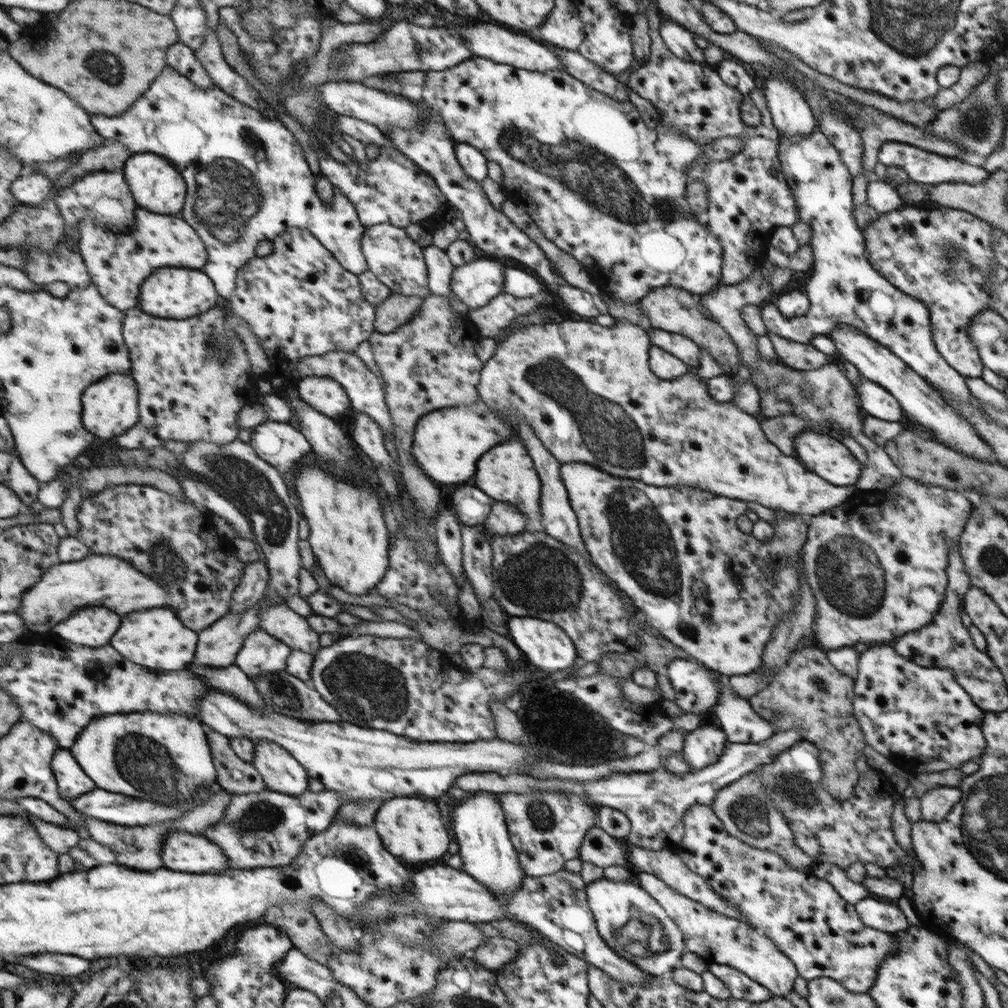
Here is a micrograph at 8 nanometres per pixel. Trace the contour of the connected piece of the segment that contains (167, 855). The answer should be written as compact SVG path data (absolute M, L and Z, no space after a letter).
M187 829L173 830L165 836L161 857L168 869L191 874L221 874L231 868L221 846Z

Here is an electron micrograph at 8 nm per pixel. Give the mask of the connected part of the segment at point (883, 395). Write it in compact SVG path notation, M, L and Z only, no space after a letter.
M861 377L856 392L863 412L886 421L905 422L899 403L889 392L877 383Z

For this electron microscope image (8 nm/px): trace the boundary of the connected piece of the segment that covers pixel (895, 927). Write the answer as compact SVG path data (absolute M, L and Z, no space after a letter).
M867 896L857 901L855 909L860 920L869 928L875 928L881 932L896 933L908 927L907 920L899 907L871 897Z

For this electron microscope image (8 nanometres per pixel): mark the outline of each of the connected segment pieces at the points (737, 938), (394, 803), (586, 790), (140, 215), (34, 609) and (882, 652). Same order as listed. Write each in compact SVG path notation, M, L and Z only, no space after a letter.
M639 871L637 882L651 894L661 908L664 908L669 919L673 919L673 923L684 937L685 948L701 958L705 965L731 966L767 989L772 997L785 997L792 990L793 982L798 976L796 969L791 961L781 955L781 950L773 945L769 938L756 932L741 920L723 916L675 892L651 873Z
M420 796L393 797L379 804L372 823L380 836L381 844L393 856L409 864L433 864L433 860L445 860L449 856L449 844L453 844L453 830L449 832L449 820L441 816L435 798Z
M797 729L776 731L767 740L755 744L739 744L727 742L723 745L721 755L716 762L689 773L677 775L661 769L650 772L615 772L607 778L599 778L593 782L571 782L571 780L537 780L521 774L501 775L496 772L470 772L457 776L452 786L463 791L475 793L486 791L493 793L512 792L525 793L527 791L555 791L577 795L581 799L589 799L597 806L611 807L625 814L629 819L629 834L626 839L633 846L649 850L663 850L679 846L683 838L683 816L689 806L703 804L711 806L715 792L729 783L741 778L744 774L755 770L758 766L770 764L776 754L779 754L791 744L801 741Z
M137 205L135 225L127 233L101 228L89 217L79 222L81 254L93 283L105 300L123 312L139 307L141 286L161 267L201 269L209 261L207 246L197 230L182 216L151 212Z
M92 554L75 562L57 564L45 572L41 582L25 592L23 606L19 608L28 626L33 624L59 624L81 606L107 606L117 614L125 616L137 608L167 608L171 606L171 596L167 589L149 575L145 576L135 565L117 556Z
M873 644L859 655L854 680L853 714L864 733L865 742L908 774L959 768L962 763L977 760L985 751L987 744L981 732L983 711L973 703L951 669L913 664L890 646Z

